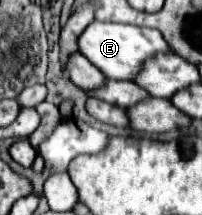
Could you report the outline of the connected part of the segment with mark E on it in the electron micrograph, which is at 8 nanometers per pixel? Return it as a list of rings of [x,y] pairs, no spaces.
[[[92,22],[80,34],[78,48],[102,74],[106,74],[106,78],[130,80],[130,82],[134,82],[140,76],[146,60],[150,60],[156,54],[170,52],[170,46],[166,44],[166,40],[158,30],[130,26],[130,24],[114,24],[114,22]]]

